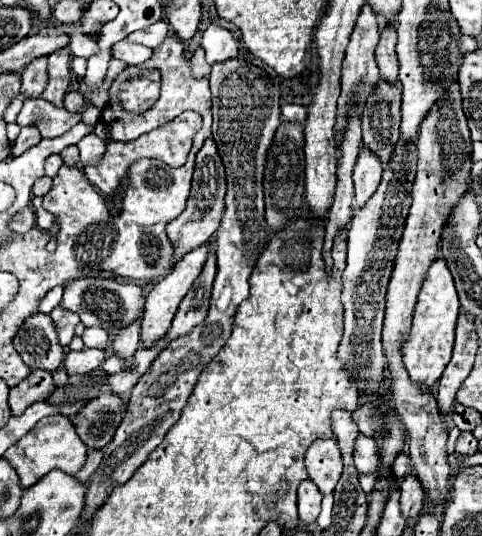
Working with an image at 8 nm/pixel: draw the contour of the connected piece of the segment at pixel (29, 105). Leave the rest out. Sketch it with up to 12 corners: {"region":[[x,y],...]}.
{"region":[[25,98],[19,126],[57,138],[81,120],[43,98]]}

